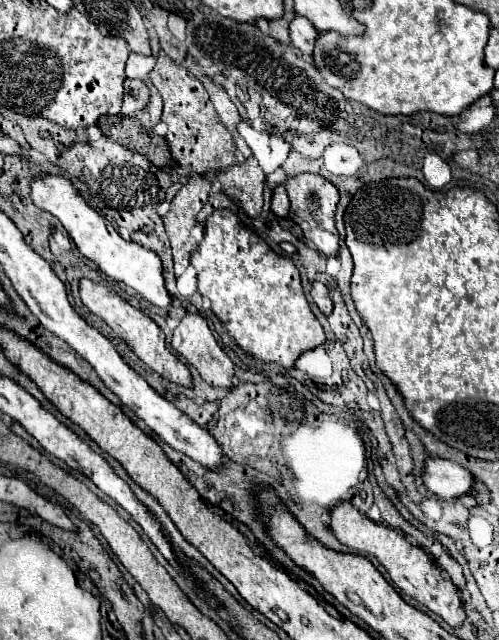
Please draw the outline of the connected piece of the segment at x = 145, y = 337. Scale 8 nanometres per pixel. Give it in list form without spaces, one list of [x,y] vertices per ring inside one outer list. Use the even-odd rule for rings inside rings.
[[[82,278],[80,280],[80,298],[82,302],[96,314],[100,316],[130,348],[132,352],[144,362],[148,364],[154,372],[158,372],[162,378],[174,382],[174,384],[180,384],[180,386],[186,386],[186,388],[192,388],[192,376],[190,376],[190,370],[184,362],[180,362],[168,348],[166,348],[166,342],[164,342],[164,332],[160,330],[160,326],[148,318],[142,310],[130,306],[126,300],[122,300],[116,292],[108,290],[106,286],[100,286],[88,278]]]

